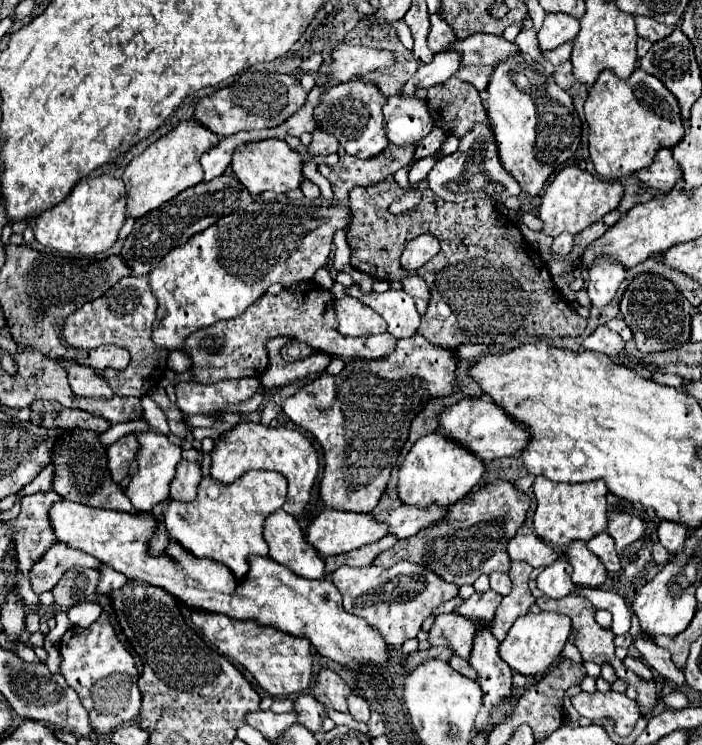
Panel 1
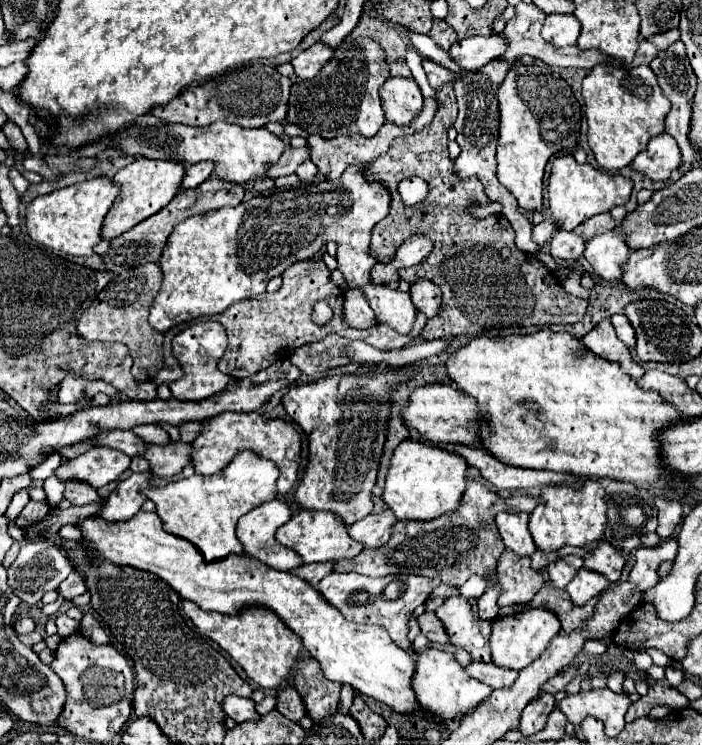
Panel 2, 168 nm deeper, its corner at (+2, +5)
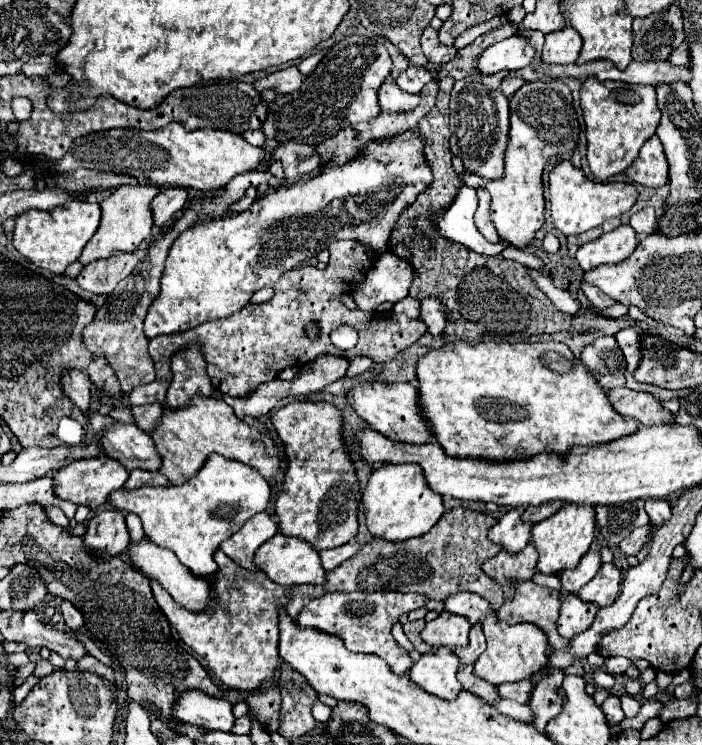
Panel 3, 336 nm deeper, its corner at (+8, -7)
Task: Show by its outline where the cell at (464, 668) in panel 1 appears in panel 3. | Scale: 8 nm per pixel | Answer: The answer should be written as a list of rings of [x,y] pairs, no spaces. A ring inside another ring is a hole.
[[[529,680],[523,682],[513,682],[513,684],[499,684],[497,692],[501,698],[511,698],[517,702],[527,702],[529,700],[529,692],[531,692],[531,684]]]

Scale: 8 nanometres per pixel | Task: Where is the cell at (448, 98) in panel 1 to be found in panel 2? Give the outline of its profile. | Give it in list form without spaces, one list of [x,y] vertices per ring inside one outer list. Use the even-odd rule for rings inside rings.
[[[423,58],[423,70],[427,72],[427,80],[429,80],[429,84],[433,86],[433,90],[441,88],[441,86],[447,84],[447,82],[455,82],[455,74],[449,72],[447,68],[443,68],[441,64],[435,64],[433,60]]]

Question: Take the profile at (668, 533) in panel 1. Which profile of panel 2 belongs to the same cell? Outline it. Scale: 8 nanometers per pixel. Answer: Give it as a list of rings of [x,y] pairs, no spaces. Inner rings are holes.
[[[663,496],[655,498],[655,506],[659,510],[659,526],[657,526],[657,534],[661,536],[661,540],[667,540],[673,536],[675,528],[681,522],[681,504],[677,500],[667,500]]]

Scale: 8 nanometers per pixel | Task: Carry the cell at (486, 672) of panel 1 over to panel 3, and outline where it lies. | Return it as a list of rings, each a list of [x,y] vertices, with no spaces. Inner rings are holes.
[[[443,610],[433,622],[427,622],[421,636],[435,648],[465,648],[469,644],[471,622],[465,616]]]

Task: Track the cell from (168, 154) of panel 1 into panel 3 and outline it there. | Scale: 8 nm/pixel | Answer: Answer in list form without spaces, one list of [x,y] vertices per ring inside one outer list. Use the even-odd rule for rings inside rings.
[[[129,184],[129,186],[115,188],[111,192],[111,196],[101,200],[101,210],[103,210],[101,226],[97,228],[95,236],[87,242],[87,248],[83,250],[83,256],[79,260],[83,264],[89,264],[91,260],[107,258],[111,252],[117,252],[117,250],[131,252],[143,240],[147,240],[147,236],[151,236],[151,228],[153,228],[151,200],[159,192],[161,192],[161,188],[159,186],[151,186],[151,184]]]

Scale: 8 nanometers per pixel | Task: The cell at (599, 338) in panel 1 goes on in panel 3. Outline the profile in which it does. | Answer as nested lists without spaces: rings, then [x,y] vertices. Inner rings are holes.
[[[601,336],[583,348],[581,362],[595,372],[603,388],[625,386],[625,360],[613,336]]]

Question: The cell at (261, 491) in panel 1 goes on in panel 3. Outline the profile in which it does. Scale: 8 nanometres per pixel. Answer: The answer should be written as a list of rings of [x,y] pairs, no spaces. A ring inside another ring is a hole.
[[[219,454],[209,456],[207,464],[203,464],[205,468],[199,470],[199,474],[195,474],[195,480],[189,480],[183,486],[143,486],[137,490],[115,490],[109,496],[109,502],[125,512],[133,512],[141,518],[143,522],[143,530],[145,536],[155,542],[157,546],[169,548],[177,554],[177,558],[195,574],[195,576],[213,576],[219,566],[215,562],[215,552],[219,550],[221,542],[227,540],[235,530],[239,530],[245,520],[249,520],[251,516],[255,516],[257,512],[265,510],[271,498],[271,488],[267,484],[267,480],[263,480],[263,476],[259,476],[259,472],[255,472],[255,468],[237,462],[237,460],[229,460],[223,458]]]

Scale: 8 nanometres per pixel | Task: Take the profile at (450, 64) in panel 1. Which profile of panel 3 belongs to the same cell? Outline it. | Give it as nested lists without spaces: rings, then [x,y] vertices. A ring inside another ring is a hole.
[[[519,36],[505,38],[493,46],[489,46],[485,52],[479,54],[475,60],[475,70],[481,74],[497,74],[499,70],[517,70],[529,66],[533,56],[533,48],[527,44],[527,40]]]

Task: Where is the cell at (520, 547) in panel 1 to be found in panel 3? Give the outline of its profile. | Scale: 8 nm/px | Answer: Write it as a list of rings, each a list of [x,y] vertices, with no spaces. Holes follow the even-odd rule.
[[[515,508],[515,510],[509,510],[491,530],[489,530],[489,540],[499,544],[505,552],[511,552],[511,554],[519,554],[529,538],[531,538],[531,524],[527,522],[521,522],[521,512],[525,508]]]

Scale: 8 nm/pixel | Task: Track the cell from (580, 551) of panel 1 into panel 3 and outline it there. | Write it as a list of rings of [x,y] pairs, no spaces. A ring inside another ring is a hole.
[[[567,594],[561,602],[561,614],[557,620],[557,630],[563,638],[575,636],[575,632],[583,632],[587,624],[595,618],[597,604],[581,600],[577,594]]]

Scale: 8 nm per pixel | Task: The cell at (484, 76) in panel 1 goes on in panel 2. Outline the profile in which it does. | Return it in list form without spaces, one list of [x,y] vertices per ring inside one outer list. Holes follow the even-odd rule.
[[[493,60],[493,62],[489,62],[487,66],[483,66],[481,72],[487,74],[489,80],[491,80],[495,86],[499,86],[499,84],[505,80],[509,68],[511,68],[509,62],[505,62],[505,60]]]

